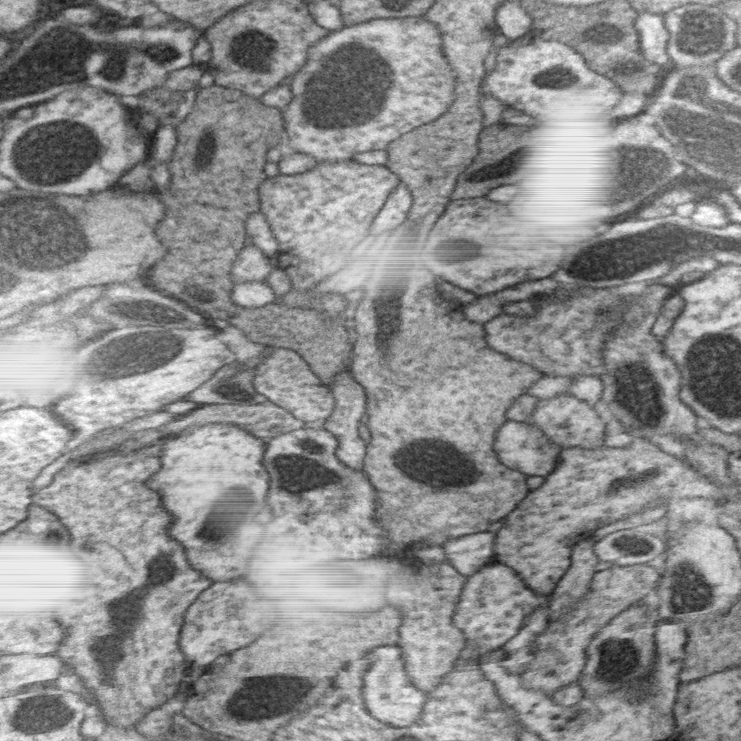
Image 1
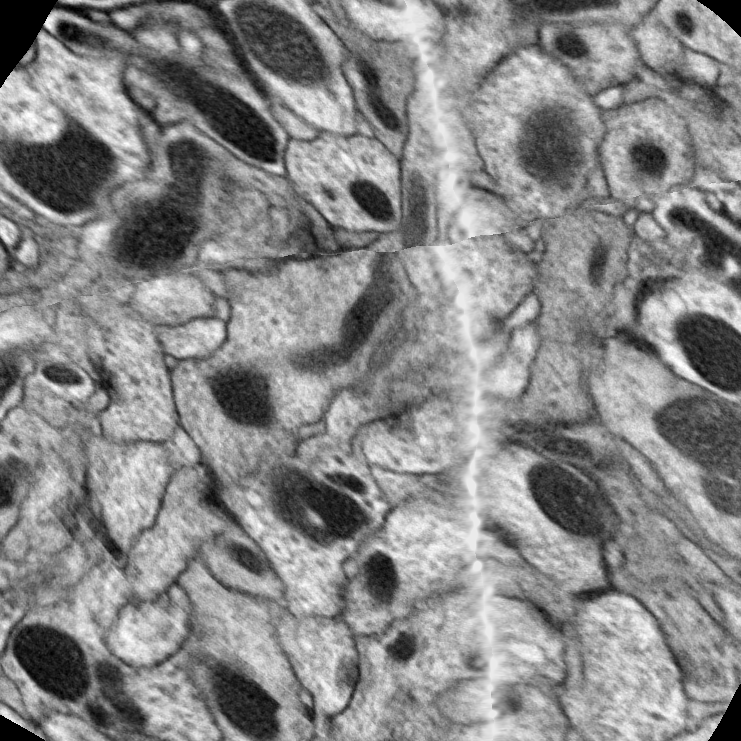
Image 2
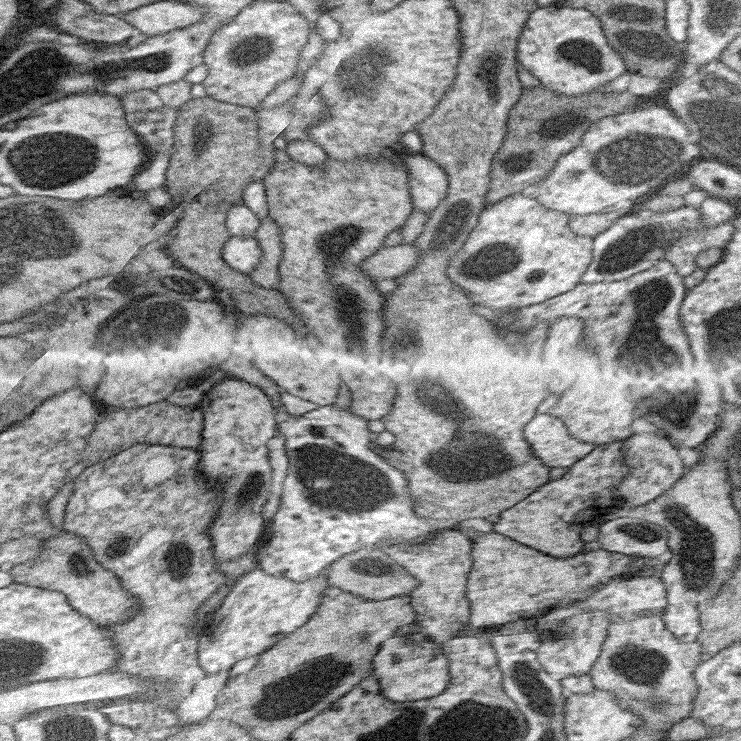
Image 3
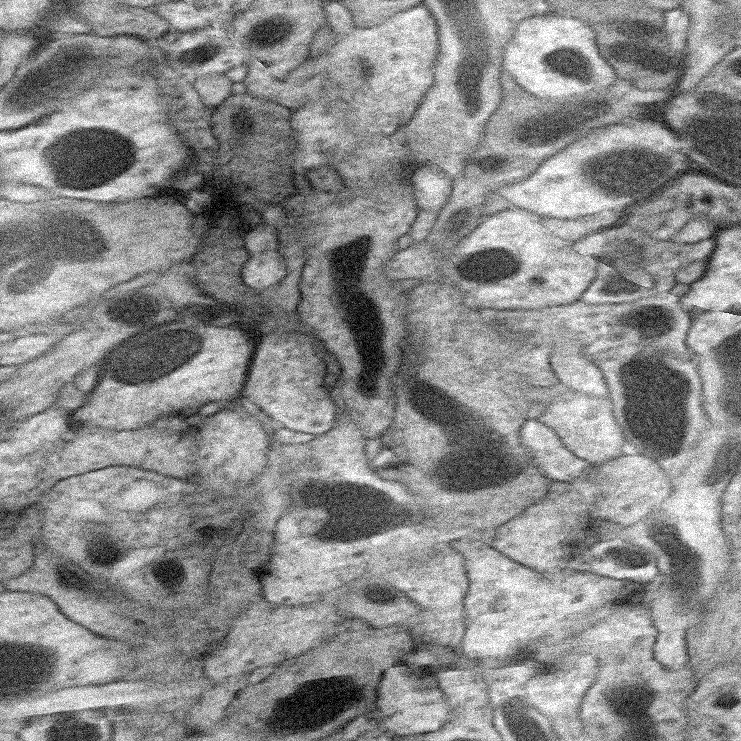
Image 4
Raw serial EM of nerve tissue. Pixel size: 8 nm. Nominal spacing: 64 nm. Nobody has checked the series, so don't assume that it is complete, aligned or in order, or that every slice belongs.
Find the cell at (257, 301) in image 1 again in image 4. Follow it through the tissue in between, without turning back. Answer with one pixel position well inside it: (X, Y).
(264, 271)

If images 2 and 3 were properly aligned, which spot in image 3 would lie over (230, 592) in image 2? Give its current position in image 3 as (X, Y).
(362, 602)

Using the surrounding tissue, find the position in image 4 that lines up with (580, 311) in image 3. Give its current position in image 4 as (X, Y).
(583, 326)

